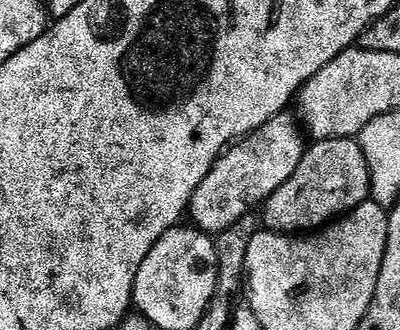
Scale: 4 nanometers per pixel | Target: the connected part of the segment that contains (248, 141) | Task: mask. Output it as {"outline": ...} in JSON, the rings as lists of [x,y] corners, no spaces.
{"outline":[[[283,113],[227,147],[212,165],[208,177],[200,181],[192,197],[188,215],[194,218],[193,226],[211,237],[217,237],[245,215],[261,208],[266,199],[272,197],[272,193],[276,193],[276,189],[280,189],[292,173],[296,173],[307,146],[299,120],[293,114]]]}

